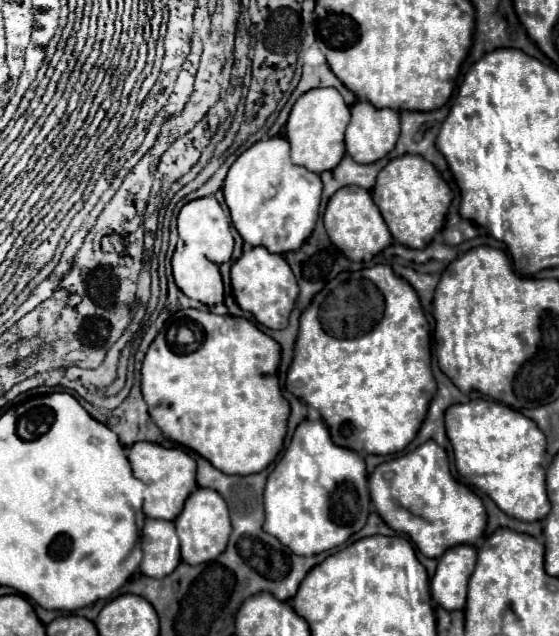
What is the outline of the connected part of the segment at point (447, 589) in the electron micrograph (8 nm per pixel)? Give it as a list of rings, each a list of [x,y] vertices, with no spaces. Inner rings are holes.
[[[458,545],[448,549],[438,559],[436,575],[432,577],[430,589],[432,599],[444,609],[464,609],[468,579],[476,565],[476,549],[472,545]]]

